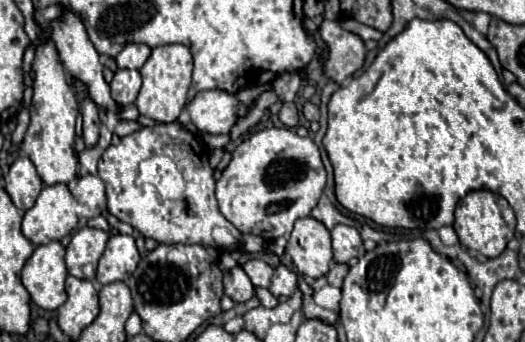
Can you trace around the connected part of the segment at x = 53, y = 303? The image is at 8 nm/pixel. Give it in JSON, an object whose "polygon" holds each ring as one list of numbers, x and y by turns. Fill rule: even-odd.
{"polygon":[[50,242,36,246,34,254,24,264,22,284,28,290,32,302,42,310,54,312,68,298,64,286,68,276,64,254,66,250,60,242]]}

